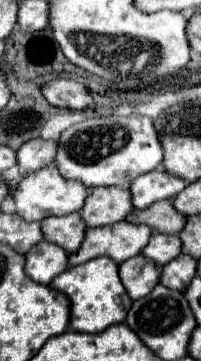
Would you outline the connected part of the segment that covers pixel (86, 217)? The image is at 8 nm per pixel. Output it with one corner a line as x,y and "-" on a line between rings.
107,186
107,188
93,188
85,198
85,206
79,212
81,220
87,228
95,226
109,226
125,220
125,216
133,210
131,194
125,188

